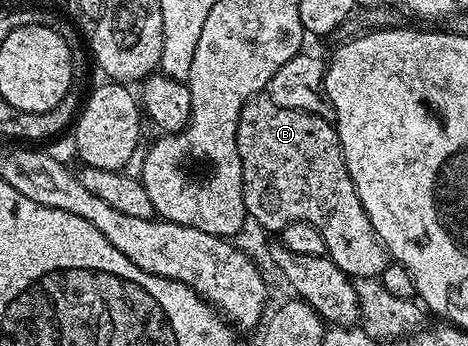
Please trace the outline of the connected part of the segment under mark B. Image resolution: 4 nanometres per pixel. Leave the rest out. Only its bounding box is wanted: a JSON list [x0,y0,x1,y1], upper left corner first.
[237,96,387,280]

